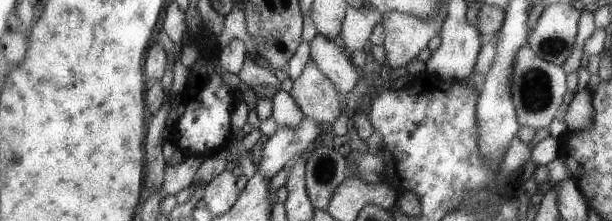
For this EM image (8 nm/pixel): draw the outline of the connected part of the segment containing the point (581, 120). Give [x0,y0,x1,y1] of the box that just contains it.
[561,87,593,132]

